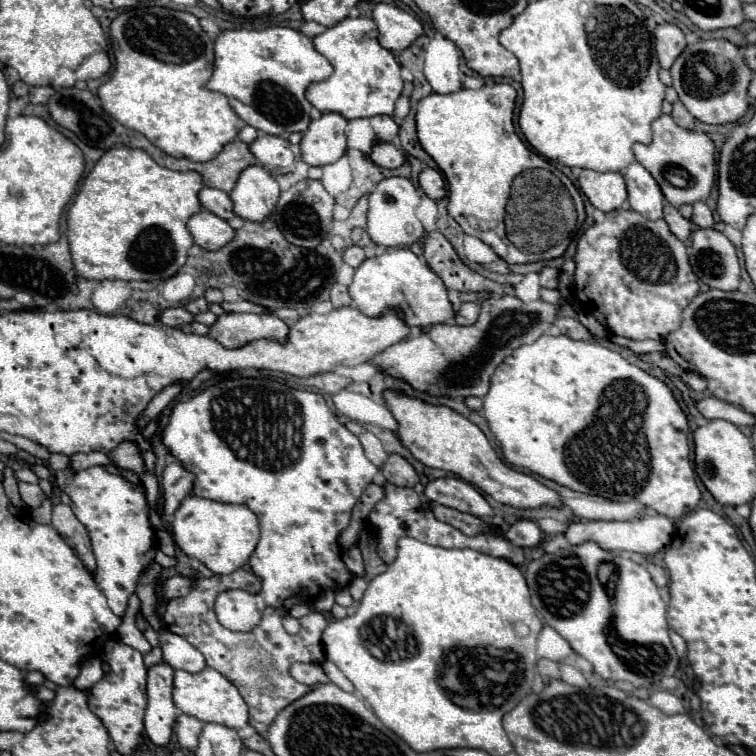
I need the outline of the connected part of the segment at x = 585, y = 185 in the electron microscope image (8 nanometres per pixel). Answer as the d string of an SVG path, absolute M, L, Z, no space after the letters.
M582 170L578 176L578 184L590 204L602 212L618 210L626 202L626 184L622 174L618 172Z

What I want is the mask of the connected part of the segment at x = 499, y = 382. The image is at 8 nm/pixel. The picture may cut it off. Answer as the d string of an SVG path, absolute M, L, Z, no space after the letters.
M540 336L540 340L516 348L510 356L506 356L500 362L500 366L496 368L496 374L490 380L490 390L484 396L484 416L488 420L490 432L500 442L504 458L510 464L514 464L516 468L526 468L544 478L550 478L550 480L554 480L566 488L572 488L576 492L598 494L598 496L604 496L608 500L616 500L616 502L638 500L644 506L654 508L656 512L660 512L668 518L686 516L688 512L692 512L696 508L696 504L700 500L700 490L696 486L696 474L688 460L688 454L690 454L690 450L688 450L688 420L686 420L682 408L678 406L678 402L674 400L672 392L668 390L668 386L664 382L646 374L638 366L626 362L618 352L604 348L596 340L572 340L568 336Z

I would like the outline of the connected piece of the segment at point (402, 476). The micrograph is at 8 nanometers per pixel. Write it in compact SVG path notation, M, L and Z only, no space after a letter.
M390 454L390 458L382 466L382 474L390 484L396 484L402 488L414 488L414 484L418 484L420 480L412 464L400 454Z

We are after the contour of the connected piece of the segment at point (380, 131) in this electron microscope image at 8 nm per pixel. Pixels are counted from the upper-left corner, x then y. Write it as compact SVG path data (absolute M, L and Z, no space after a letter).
M372 116L370 122L380 142L392 142L398 136L398 124L390 116Z

